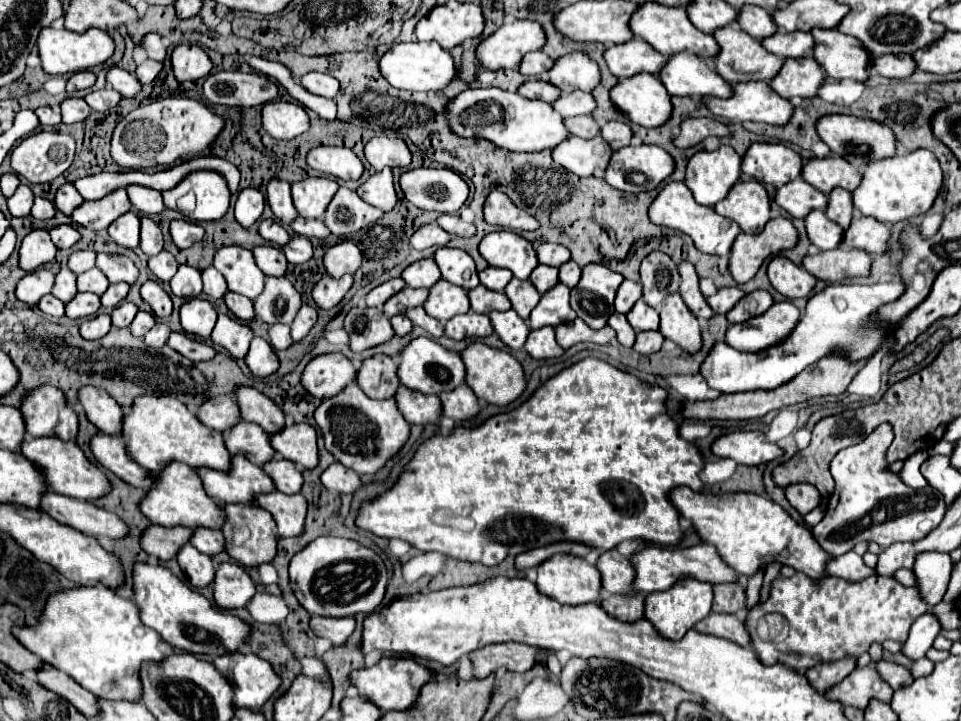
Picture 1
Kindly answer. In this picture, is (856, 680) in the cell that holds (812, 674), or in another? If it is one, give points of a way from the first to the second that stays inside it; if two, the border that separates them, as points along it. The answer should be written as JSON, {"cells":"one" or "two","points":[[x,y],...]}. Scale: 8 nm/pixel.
{"cells":"two","points":[[824,694],[833,685],[840,683],[856,667]]}

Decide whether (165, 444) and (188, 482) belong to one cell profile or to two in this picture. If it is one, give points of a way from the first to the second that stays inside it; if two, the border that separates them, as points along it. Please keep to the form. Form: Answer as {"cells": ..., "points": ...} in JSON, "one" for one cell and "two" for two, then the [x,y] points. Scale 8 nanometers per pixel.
{"cells":"two","points":[[153,473],[160,472],[172,460],[182,462],[182,464],[187,464],[195,469]]}

